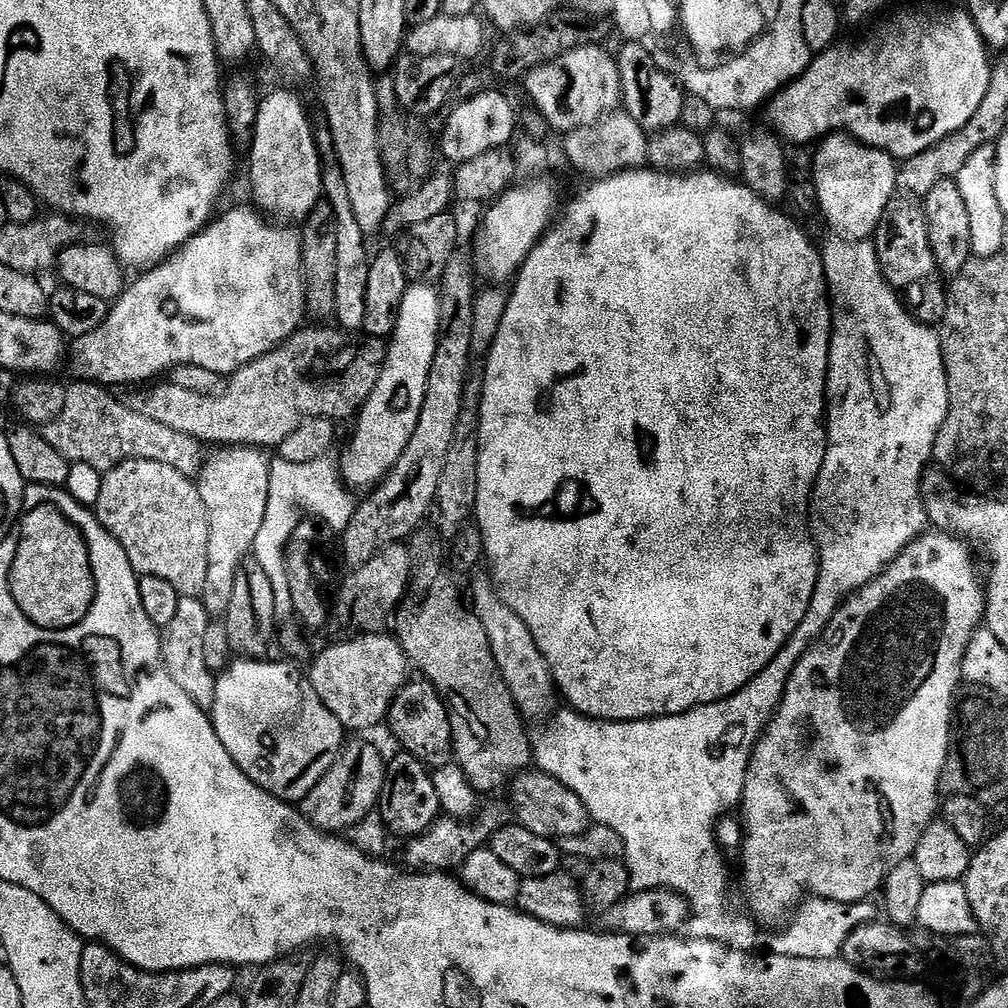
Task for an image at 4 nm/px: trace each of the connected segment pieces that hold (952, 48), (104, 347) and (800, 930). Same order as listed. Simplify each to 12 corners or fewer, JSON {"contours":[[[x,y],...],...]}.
{"contours":[[[904,12],[767,101],[792,144],[903,162],[962,130],[994,60],[964,12]],[[232,208],[76,344],[88,382],[235,374],[305,323],[295,227]],[[808,898],[772,940],[771,955],[835,961],[872,902]]]}

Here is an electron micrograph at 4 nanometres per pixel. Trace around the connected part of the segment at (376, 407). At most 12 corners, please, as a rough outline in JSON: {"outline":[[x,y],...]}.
{"outline":[[413,283],[359,409],[351,485],[408,449],[438,360],[440,296]]}

